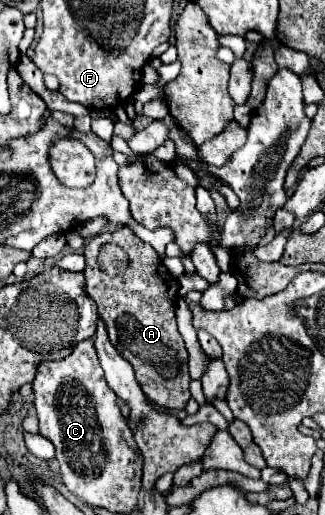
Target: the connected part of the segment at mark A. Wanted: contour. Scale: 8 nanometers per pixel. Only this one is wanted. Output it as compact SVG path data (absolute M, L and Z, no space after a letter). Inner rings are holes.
M114 228L94 236L84 246L86 268L82 270L86 278L86 292L96 300L100 318L106 324L108 338L122 358L132 358L132 368L136 380L140 382L144 394L150 402L170 408L184 410L190 400L190 374L188 374L188 350L176 326L176 298L178 280L170 276L162 258L156 252L144 252L144 242L130 232L130 228ZM114 242L128 252L130 264L126 278L110 278L98 270L98 250L102 244Z

